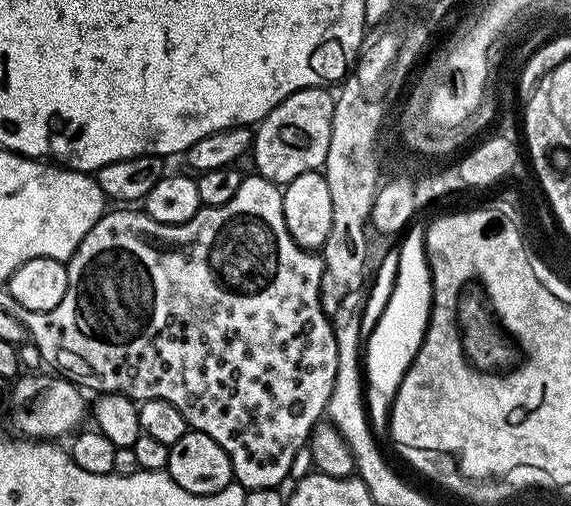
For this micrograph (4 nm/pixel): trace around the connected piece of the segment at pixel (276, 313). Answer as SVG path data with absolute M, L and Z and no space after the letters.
M259 174L251 175L245 175L241 179L238 190L235 192L234 198L230 198L230 202L226 202L222 206L214 206L213 208L201 207L200 211L194 214L194 218L190 218L190 222L185 224L154 222L154 218L147 216L143 210L133 210L128 206L117 207L115 209L117 212L112 212L112 210L105 211L104 215L100 217L100 221L88 231L86 238L82 238L82 242L76 251L74 262L68 264L68 289L66 294L62 294L62 302L58 302L58 306L54 306L54 310L46 310L45 312L21 311L19 313L24 329L28 331L28 340L40 351L41 361L45 365L49 364L52 367L49 369L71 378L77 385L83 386L85 389L93 388L93 393L96 394L129 396L131 400L137 402L161 400L162 402L170 402L170 406L178 406L178 410L182 410L182 418L186 418L189 429L214 438L214 442L218 442L218 446L222 446L222 450L226 450L226 454L232 463L232 474L235 483L241 484L246 490L254 488L280 488L283 485L282 482L289 479L288 476L290 474L290 466L293 465L294 454L309 443L313 428L321 423L322 417L328 411L328 400L332 397L334 382L336 381L336 371L338 370L336 328L333 321L329 320L328 315L322 310L322 302L320 301L320 283L324 273L324 261L315 251L299 248L294 242L294 238L290 238L290 230L286 230L286 218L282 210L283 191L264 176Z

